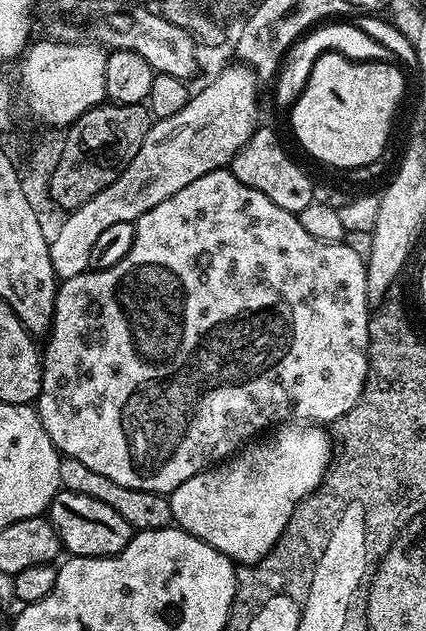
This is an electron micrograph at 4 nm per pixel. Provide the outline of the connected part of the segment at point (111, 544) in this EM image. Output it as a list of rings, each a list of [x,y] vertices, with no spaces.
[[[71,490],[58,491],[50,502],[48,517],[60,536],[63,551],[75,558],[107,558],[118,554],[136,533],[128,520],[124,520],[120,512],[108,508],[108,504],[92,500],[92,496],[80,496]]]

